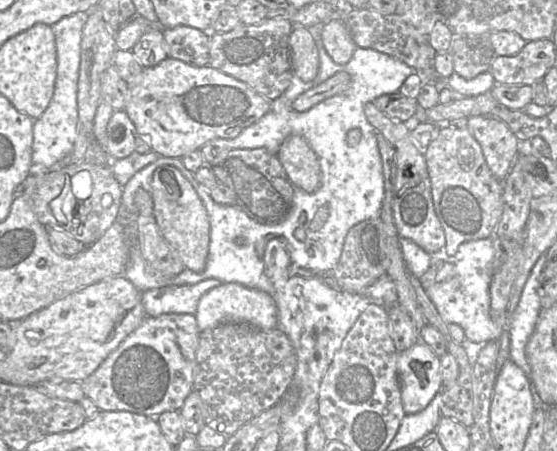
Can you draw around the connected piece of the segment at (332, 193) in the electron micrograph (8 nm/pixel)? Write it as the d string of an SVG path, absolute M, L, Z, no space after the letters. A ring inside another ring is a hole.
M318 23L307 27L319 51L320 66L317 76L310 82L304 82L296 74L294 74L291 83L285 92L272 101L272 106L269 112L256 123L245 128L236 138L229 140L229 149L232 150L265 148L270 153L277 155L281 144L288 137L292 135L299 135L306 139L310 147L316 153L321 168L321 185L314 193L311 194L295 187L293 194L293 209L289 217L283 223L275 226L261 225L244 215L242 209L236 204L221 205L214 202L210 196L209 190L196 181L194 174L185 168L181 159L169 157L158 158L153 163L135 173L124 185L121 205L119 207L119 215L121 217L134 217L136 222L136 215L138 214L138 211L134 198L137 190L143 189L151 195L152 177L154 171L159 166L171 165L177 168L185 179L187 179L192 185L200 200L203 200L208 207L207 209L207 207L204 205L207 213L216 212L218 219L228 219L230 220L228 221L228 224L235 225L235 227L237 227L237 229L233 231L235 232L236 237L238 237L236 240L237 245L254 244L259 256L263 257L264 248L266 247L268 241L272 241L273 238L278 238L280 241L282 241L281 246L279 247L285 248L285 250L288 252L292 267L298 267L301 269L310 270L312 272L331 272L341 257L345 238L350 229L363 221L378 217L380 215L384 199L383 166L376 136L377 131L369 123L364 113L364 106L368 102L373 102L376 98L382 95L399 92L404 81L415 72L415 69L408 66L401 60L389 56L388 54L379 52L375 49L361 47L355 48L353 56L347 64L337 64L328 55L324 47L322 41L322 30L324 25L325 23ZM339 72L347 72L350 75L352 80L350 88L322 101L307 111L297 112L293 109L292 104L298 96L314 87L317 87ZM352 129L360 129L362 133L361 140L356 146L350 146L347 141L347 134Z

